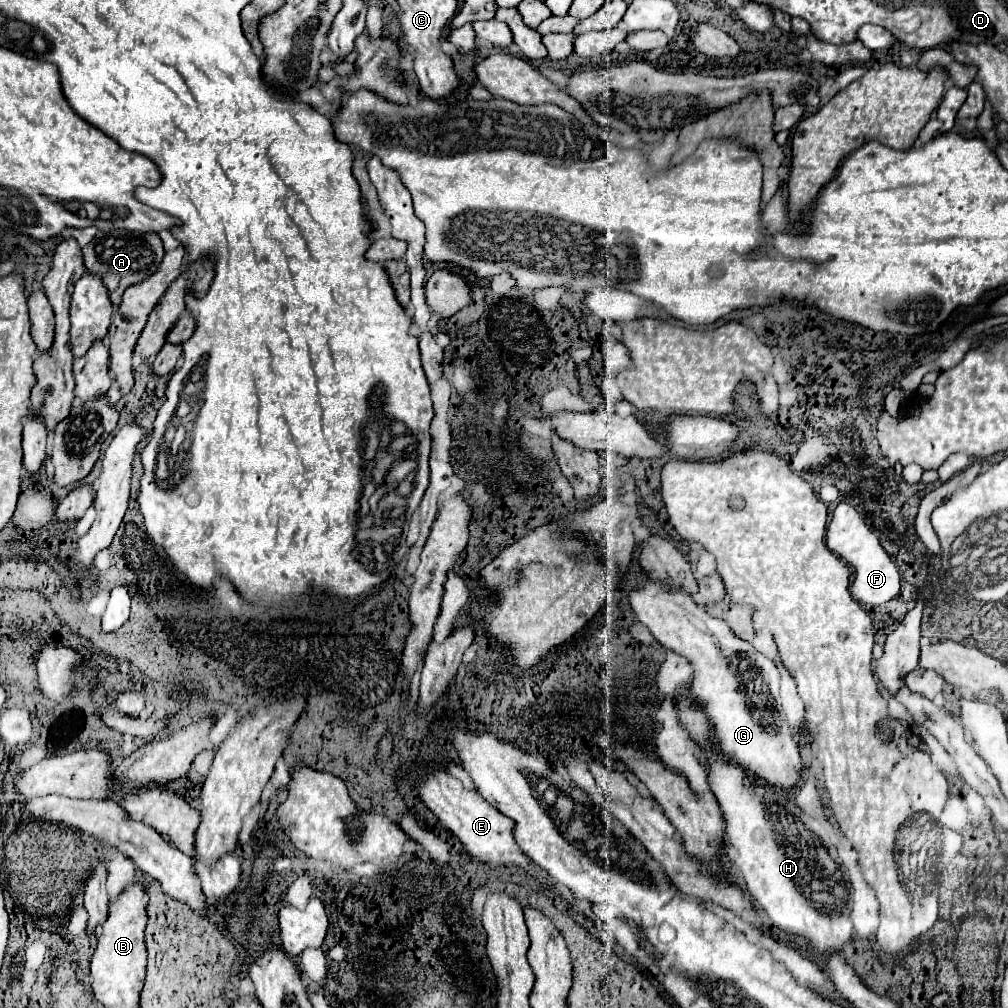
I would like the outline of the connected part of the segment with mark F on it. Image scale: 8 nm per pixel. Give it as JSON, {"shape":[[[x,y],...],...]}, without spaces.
{"shape":[[[841,502],[835,508],[833,520],[827,528],[827,546],[829,546],[831,552],[841,556],[845,562],[849,562],[849,566],[853,568],[855,580],[853,580],[853,586],[851,586],[851,594],[853,594],[855,600],[865,604],[865,608],[879,606],[879,604],[889,602],[891,598],[897,596],[897,592],[899,592],[899,572],[897,572],[895,564],[891,562],[889,554],[883,550],[879,538],[867,528],[863,516],[851,504]]]}

